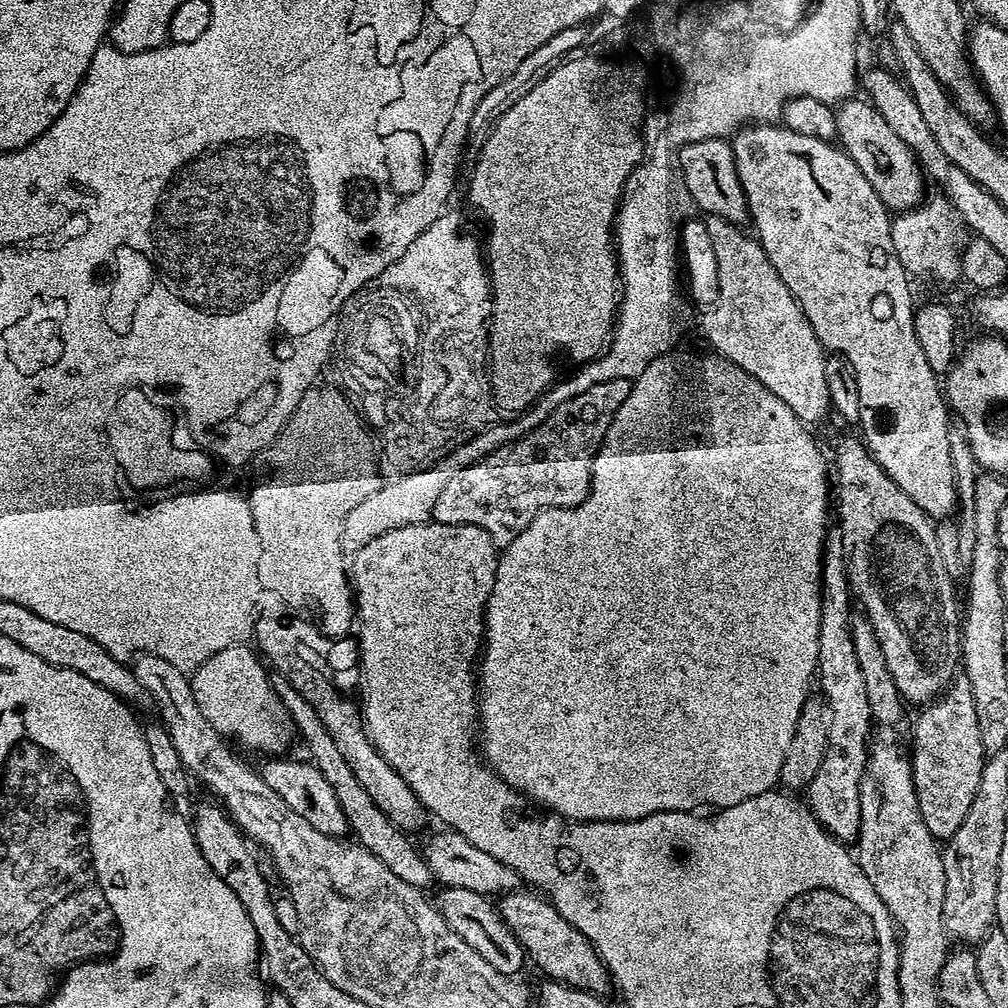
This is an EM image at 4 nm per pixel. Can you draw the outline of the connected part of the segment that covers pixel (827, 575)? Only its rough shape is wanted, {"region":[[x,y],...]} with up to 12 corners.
{"region":[[839,527],[824,535],[816,663],[828,749],[806,803],[860,834],[874,729]]}

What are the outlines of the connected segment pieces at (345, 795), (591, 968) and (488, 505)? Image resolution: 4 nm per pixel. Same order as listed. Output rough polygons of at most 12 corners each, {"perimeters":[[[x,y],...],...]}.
{"perimeters":[[[280,672],[279,705],[338,794],[351,835],[406,886],[437,878],[346,766],[314,706]],[[543,895],[499,897],[500,917],[549,980],[607,997],[595,946]],[[632,381],[562,402],[458,470],[437,524],[498,546],[581,504]]]}

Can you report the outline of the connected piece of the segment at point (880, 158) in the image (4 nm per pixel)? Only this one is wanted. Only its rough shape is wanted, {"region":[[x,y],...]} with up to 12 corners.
{"region":[[881,109],[854,114],[841,147],[899,214],[920,207],[925,173]]}

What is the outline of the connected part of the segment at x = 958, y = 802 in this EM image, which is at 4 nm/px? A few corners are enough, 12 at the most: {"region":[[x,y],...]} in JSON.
{"region":[[957,675],[916,720],[912,777],[926,830],[966,822],[986,753]]}

